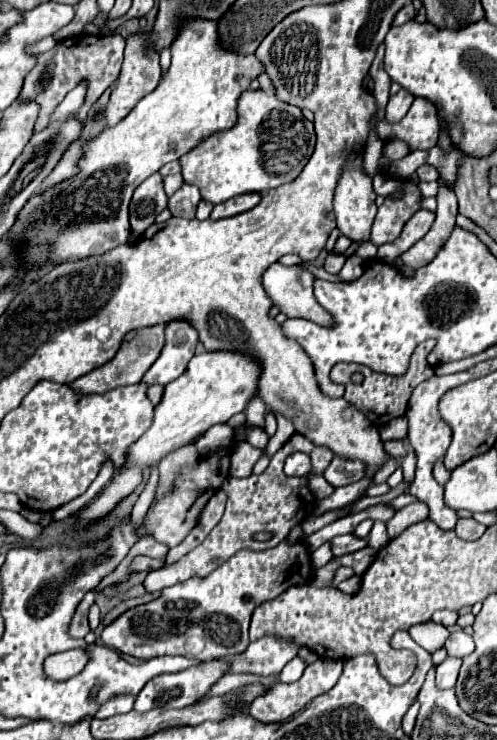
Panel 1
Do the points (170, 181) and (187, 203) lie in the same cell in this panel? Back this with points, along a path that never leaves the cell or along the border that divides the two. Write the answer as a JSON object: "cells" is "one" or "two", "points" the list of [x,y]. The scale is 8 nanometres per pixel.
{"cells":"two","points":[[168,198],[171,197],[171,195],[173,195],[175,191],[178,191],[185,183]]}

